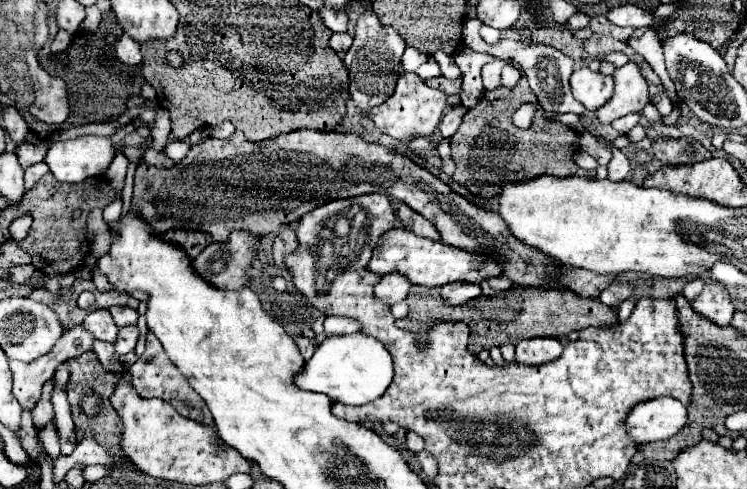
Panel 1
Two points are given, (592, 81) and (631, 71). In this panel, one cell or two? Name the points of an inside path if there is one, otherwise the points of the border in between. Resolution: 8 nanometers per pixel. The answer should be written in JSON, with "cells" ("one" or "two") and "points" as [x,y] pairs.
{"cells":"two","points":[[597,110],[601,108],[601,106],[607,104],[607,102],[609,102],[609,100],[611,100],[611,98],[613,97],[615,83],[612,76]]}

